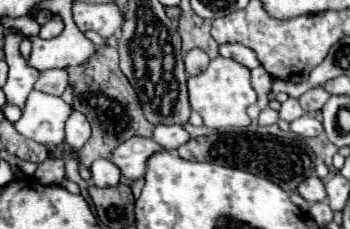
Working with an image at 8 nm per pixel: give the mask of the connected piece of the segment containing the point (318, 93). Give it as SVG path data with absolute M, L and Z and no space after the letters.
M316 87L316 89L306 91L298 101L300 101L300 105L302 105L302 109L304 109L306 113L312 113L312 111L320 111L322 105L324 105L324 101L328 101L328 97L330 97L330 95L328 95L324 89Z

